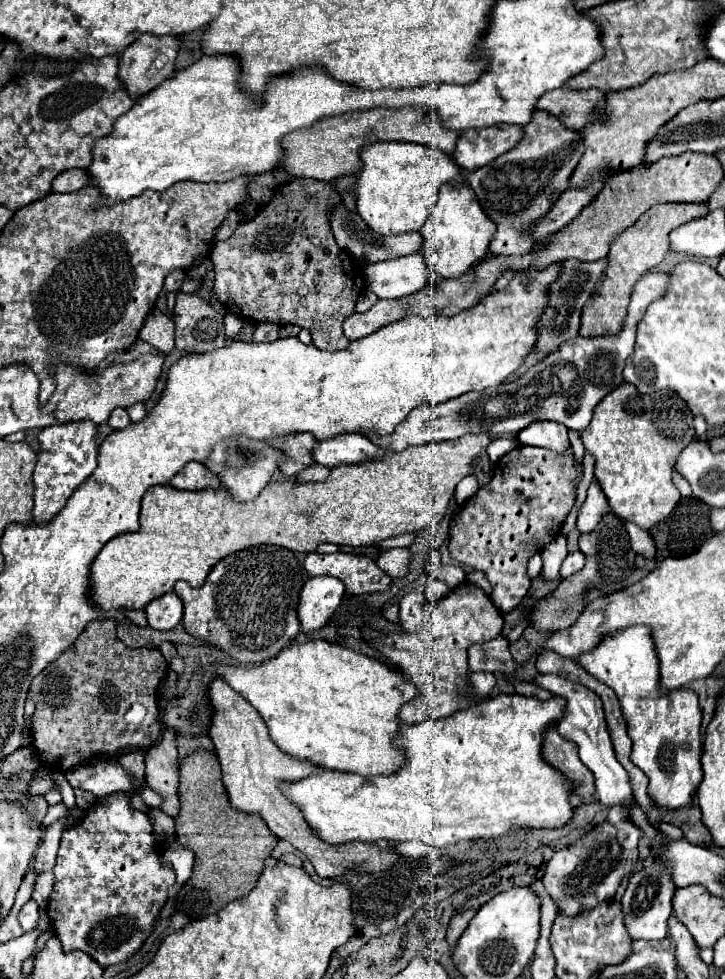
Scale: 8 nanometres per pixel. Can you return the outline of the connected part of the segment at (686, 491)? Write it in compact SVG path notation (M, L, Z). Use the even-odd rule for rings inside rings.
M673 470L673 483L675 484L676 488L679 490L682 498L688 498L692 495L692 489L690 484L683 479L680 474L677 474L675 470Z

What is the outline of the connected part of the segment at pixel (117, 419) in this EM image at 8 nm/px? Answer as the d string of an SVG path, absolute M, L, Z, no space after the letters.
M115 408L115 410L111 412L109 426L111 426L113 430L121 430L121 428L125 428L125 426L129 426L129 424L131 424L131 420L129 420L129 414L127 414L125 408Z

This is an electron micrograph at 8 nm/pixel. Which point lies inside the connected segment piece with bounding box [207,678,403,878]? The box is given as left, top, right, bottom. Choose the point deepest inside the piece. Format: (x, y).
(253, 767)

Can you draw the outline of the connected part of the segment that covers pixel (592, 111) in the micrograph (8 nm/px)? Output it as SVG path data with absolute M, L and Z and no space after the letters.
M567 86L541 96L537 108L551 112L567 128L573 130L583 130L589 120L593 120L593 116L601 118L601 112L607 112L605 94L601 94L599 90L573 90Z

